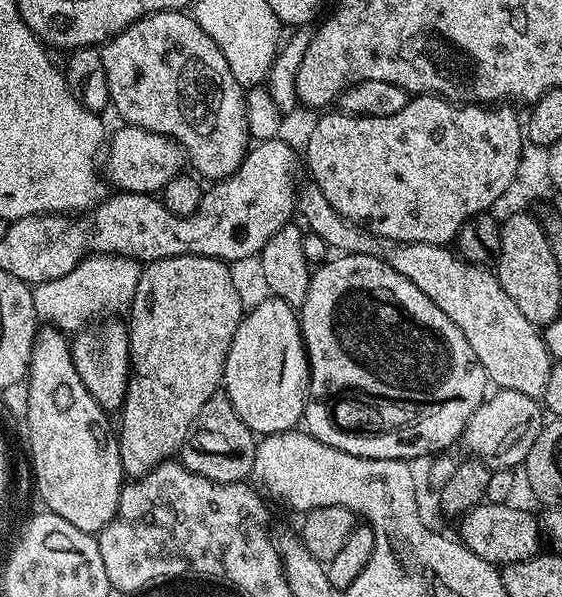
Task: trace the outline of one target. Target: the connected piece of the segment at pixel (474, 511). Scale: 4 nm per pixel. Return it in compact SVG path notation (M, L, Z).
M483 501L463 513L460 518L462 520L462 535L460 535L462 545L476 552L480 560L488 560L499 568L537 556L541 547L538 545L543 545L544 542L539 519L533 518L528 511L514 505Z

